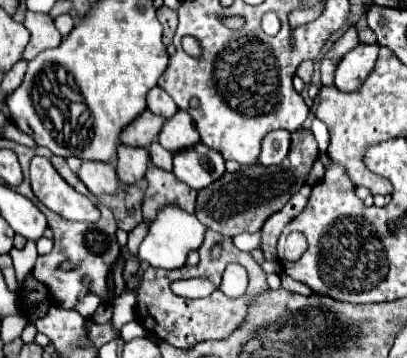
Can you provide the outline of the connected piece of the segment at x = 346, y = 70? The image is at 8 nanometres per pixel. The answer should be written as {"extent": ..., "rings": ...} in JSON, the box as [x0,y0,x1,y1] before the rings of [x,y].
{"extent":[336,44,378,92],"rings":[[[358,44],[354,50],[350,50],[336,68],[336,88],[342,92],[356,92],[368,78],[368,74],[374,70],[378,50],[378,44]]]}

